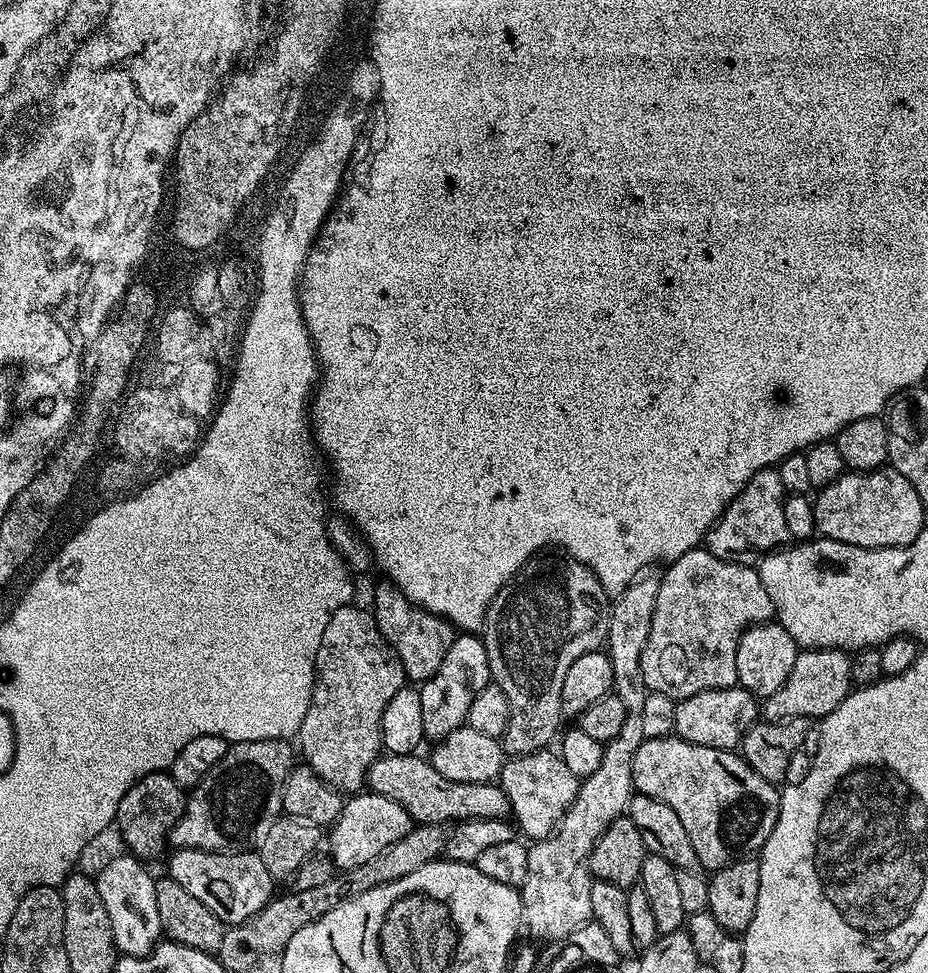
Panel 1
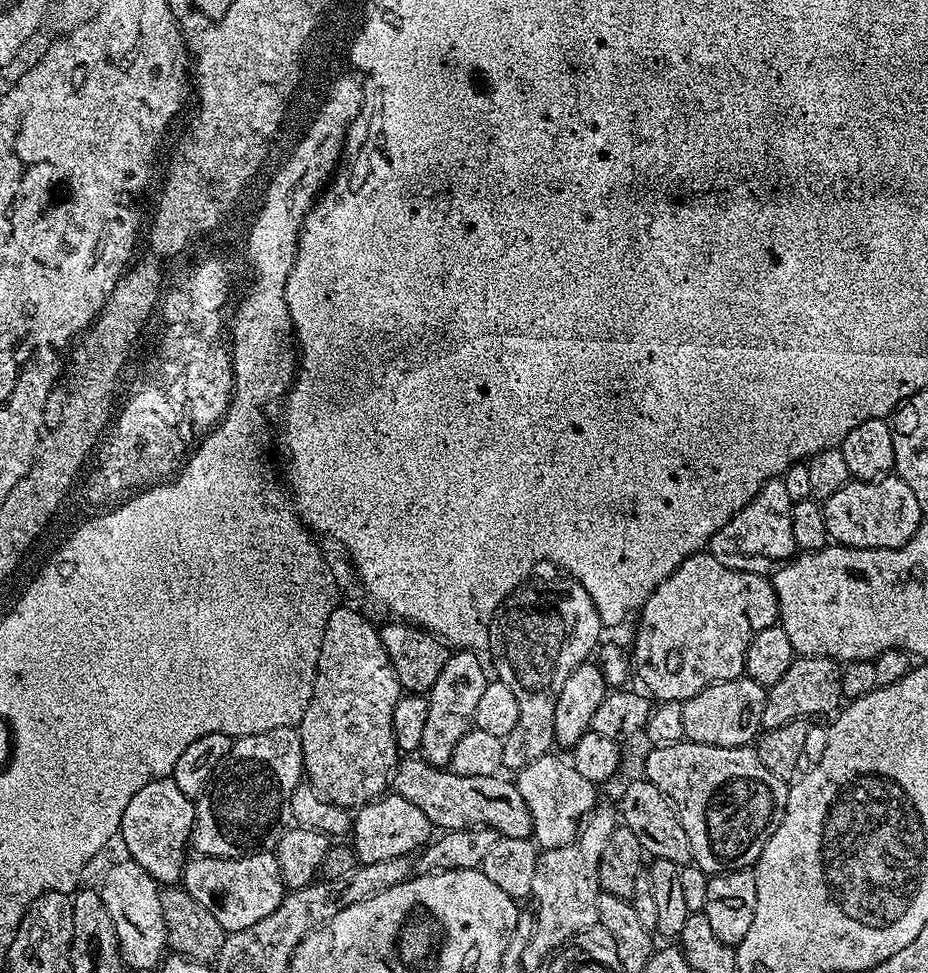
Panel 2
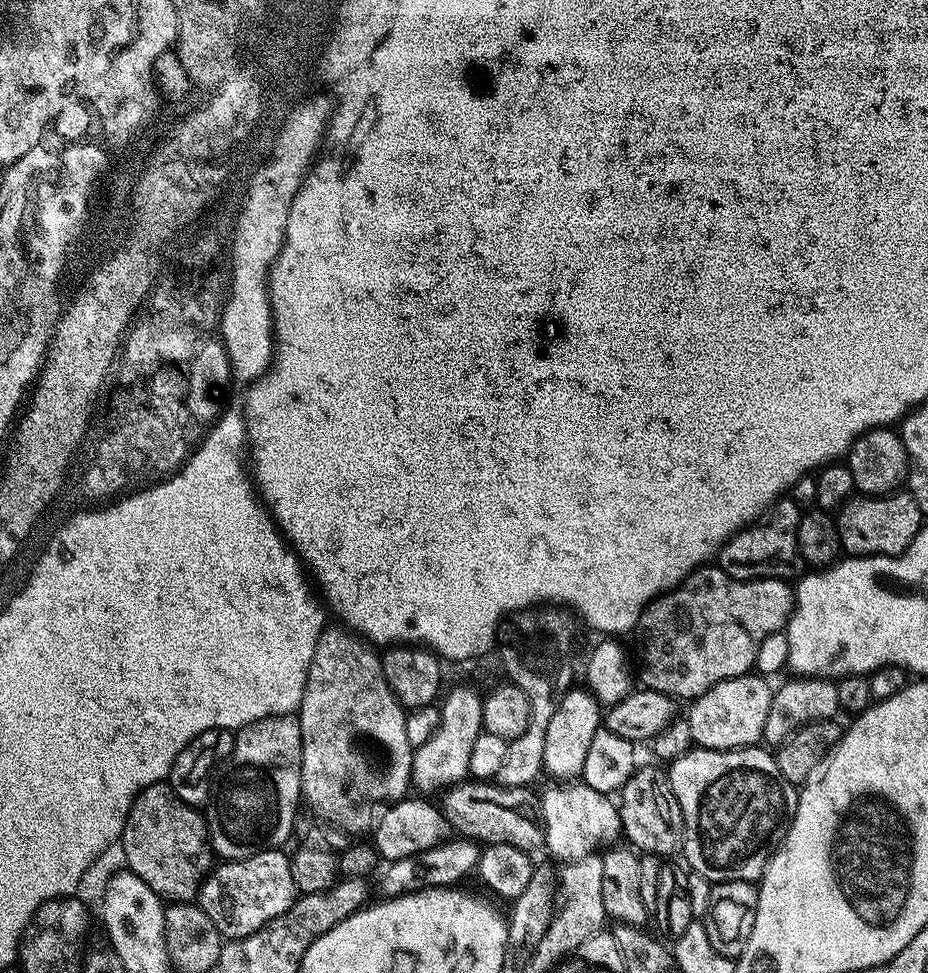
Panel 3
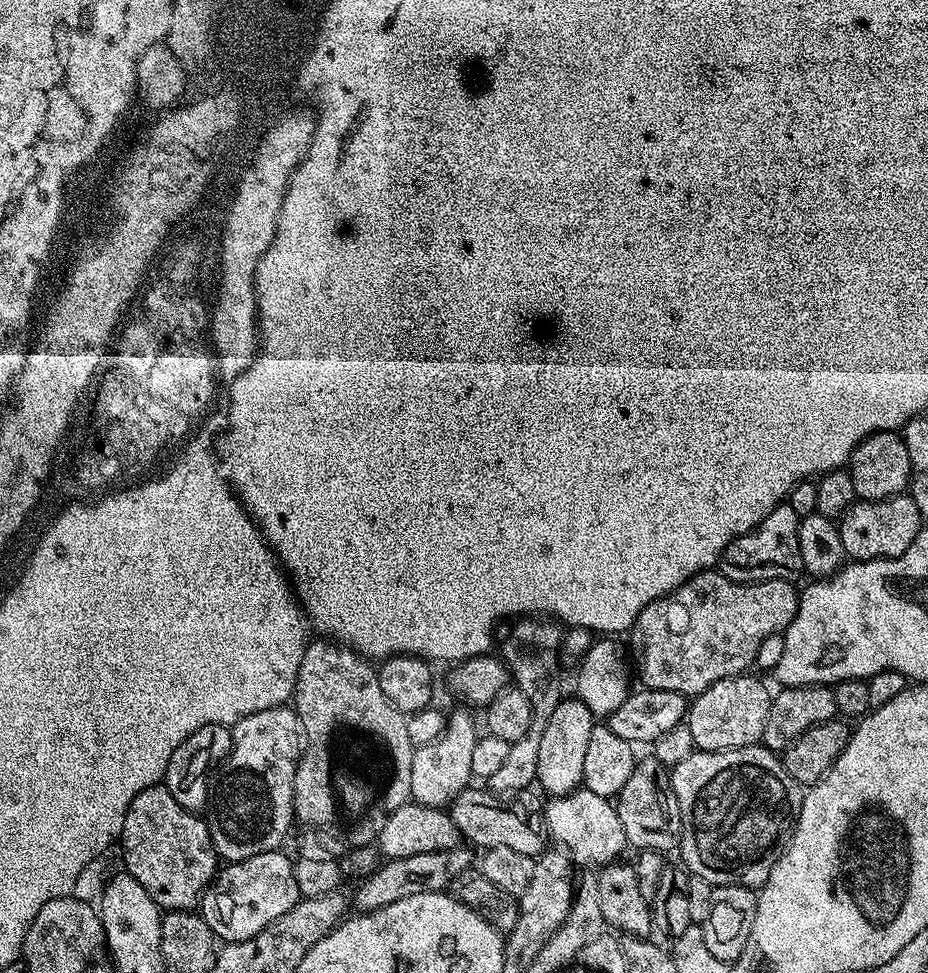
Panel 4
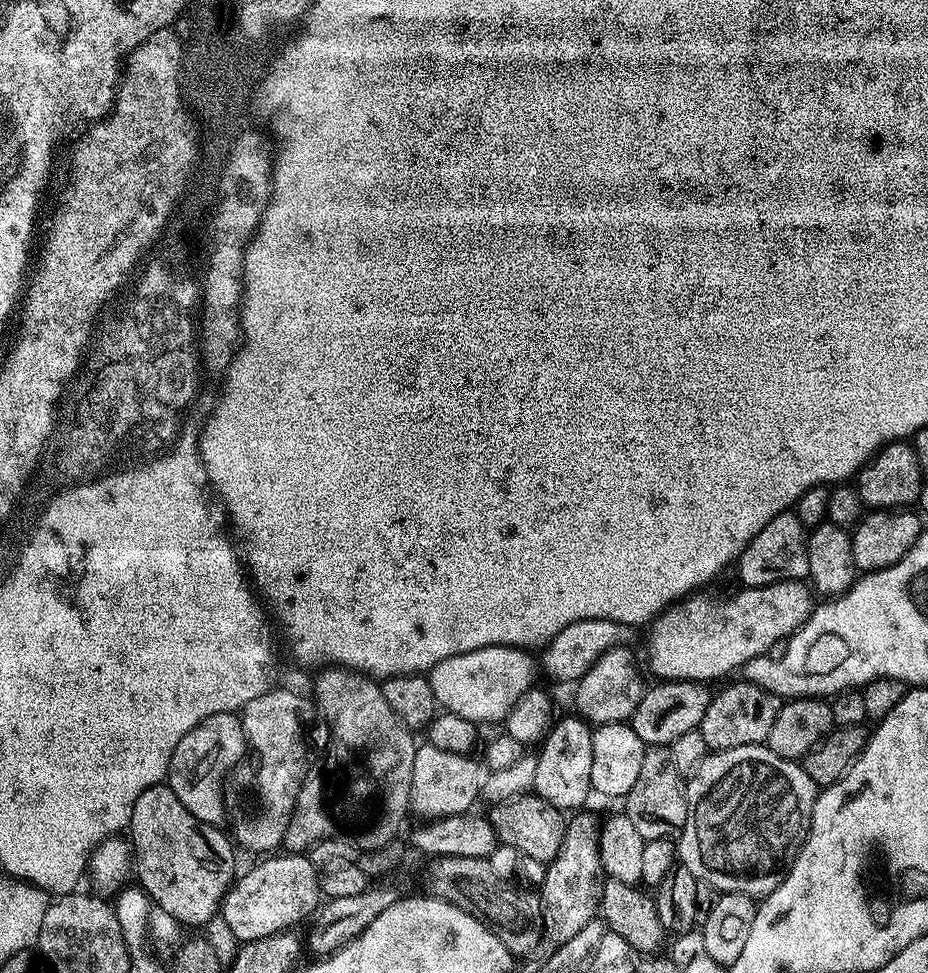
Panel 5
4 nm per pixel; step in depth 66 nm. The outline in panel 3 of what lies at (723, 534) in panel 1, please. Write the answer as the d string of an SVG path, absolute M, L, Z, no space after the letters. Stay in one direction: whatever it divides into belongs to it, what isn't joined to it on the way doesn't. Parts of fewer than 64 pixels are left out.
M781 498L746 528L732 533L718 549L714 560L730 576L737 578L759 578L761 580L791 581L797 575L792 564L780 564L783 560L796 560L800 554L798 546L798 522L802 515L801 505L791 498Z

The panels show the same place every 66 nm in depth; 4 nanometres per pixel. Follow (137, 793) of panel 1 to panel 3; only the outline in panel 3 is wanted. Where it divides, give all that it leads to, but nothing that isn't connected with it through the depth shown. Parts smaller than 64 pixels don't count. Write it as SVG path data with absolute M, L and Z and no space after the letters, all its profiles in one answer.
M161 782L150 786L146 790L142 790L138 794L138 798L130 806L130 814L124 823L124 832L119 838L119 843L124 844L124 860L126 863L127 871L138 874L138 878L142 878L142 882L146 882L146 886L150 886L150 890L154 890L154 894L158 894L161 901L164 902L188 902L197 895L198 887L202 877L205 875L206 869L209 867L208 856L210 857L210 844L206 839L204 840L204 820L196 813L197 809L191 804L187 804L182 798L178 798L176 793L172 791L167 783Z

